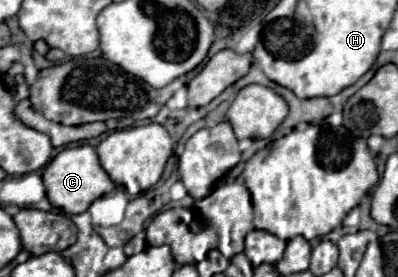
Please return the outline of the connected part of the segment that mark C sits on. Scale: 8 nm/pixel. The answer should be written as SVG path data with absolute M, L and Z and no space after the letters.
M81 145L73 149L63 149L57 157L53 157L43 169L43 183L47 189L47 199L53 207L61 209L67 215L83 213L89 209L91 201L111 193L115 189L113 181L107 177L105 169L99 165L97 153L91 145Z

